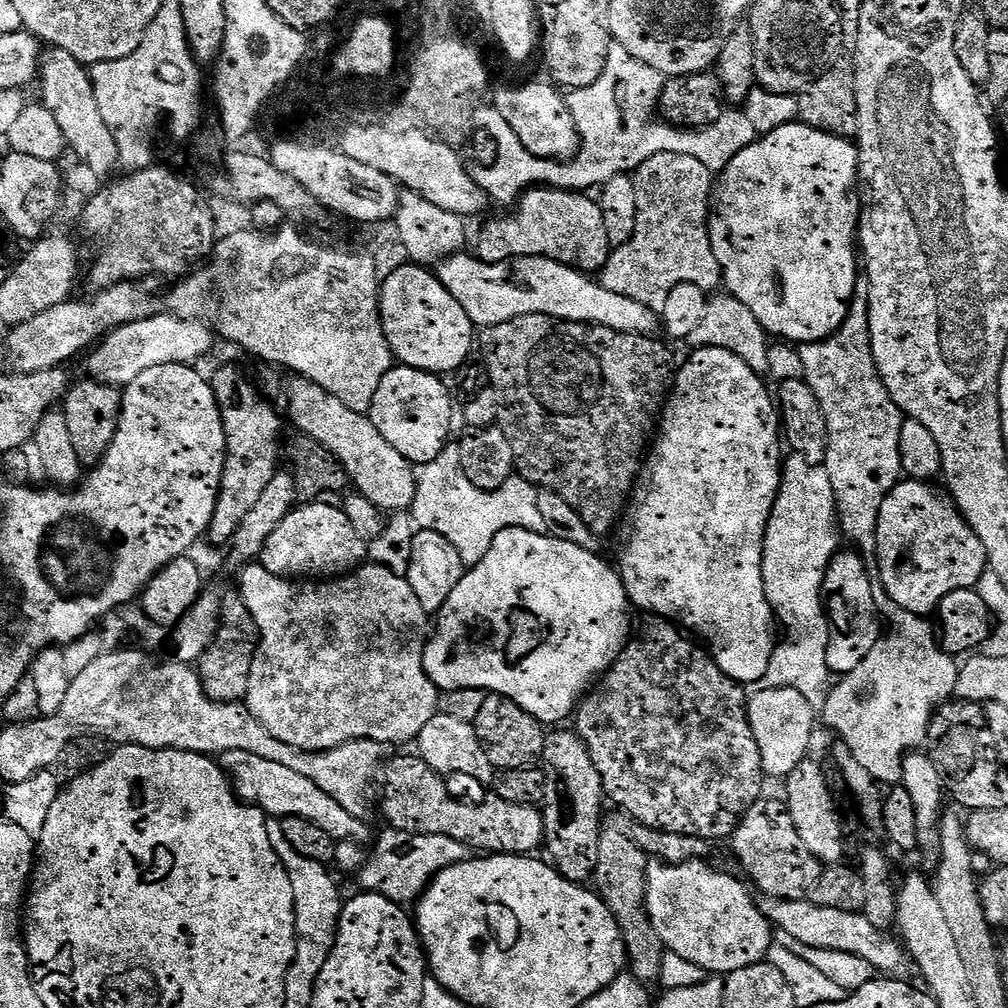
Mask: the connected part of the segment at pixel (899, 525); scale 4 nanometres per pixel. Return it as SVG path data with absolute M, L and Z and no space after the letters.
M904 478L894 486L894 490L886 494L882 510L878 510L874 557L875 563L880 563L879 587L883 588L889 601L902 610L925 618L931 617L931 612L933 615L939 609L946 594L975 589L988 566L982 542L978 542L970 526L964 523L951 499L943 495L940 497L931 487L933 487L931 483Z

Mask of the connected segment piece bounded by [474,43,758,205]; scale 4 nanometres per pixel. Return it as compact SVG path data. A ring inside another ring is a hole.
M613 43L598 80L585 88L569 91L566 96L568 109L577 125L596 124L596 156L580 150L563 162L539 160L529 155L514 130L510 130L510 126L497 112L488 110L482 113L474 123L475 127L491 134L499 146L499 152L492 167L481 171L482 178L477 179L477 184L491 201L493 199L508 205L515 203L533 186L587 193L592 190L588 188L599 189L610 178L635 173L642 162L654 158L654 154L686 154L690 158L698 158L698 162L702 162L708 172L719 174L758 138L754 125L750 123L750 118L746 118L743 110L721 111L717 120L703 128L661 122L658 119L658 105L664 81L665 77L658 70L638 62L638 58L631 56L623 46Z

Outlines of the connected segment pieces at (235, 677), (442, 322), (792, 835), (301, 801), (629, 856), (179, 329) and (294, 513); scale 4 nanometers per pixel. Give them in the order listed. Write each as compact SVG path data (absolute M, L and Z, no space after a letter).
M239 591L224 592L220 601L220 628L209 648L199 658L200 682L209 699L223 704L243 701L248 694L252 655L256 653L258 633Z
M409 262L394 270L380 287L380 325L393 357L412 368L393 366L382 378L378 394L370 409L370 419L378 433L412 466L434 462L449 443L448 423L452 420L452 400L448 392L432 376L424 372L442 374L461 369L467 363L466 357L474 346L474 326L457 304L457 300L444 289L435 273L425 265Z
M761 798L750 805L732 833L730 845L745 874L756 883L757 893L773 900L803 900L814 882L818 882L822 865L802 846L798 834L790 826L787 807L776 800Z
M222 752L218 757L218 763L235 781L234 788L239 799L259 808L269 817L297 816L306 822L314 822L318 830L326 830L326 834L330 834L333 842L342 840L360 842L368 832L364 820L346 814L346 810L342 810L338 802L322 794L322 790L318 790L318 786L314 786L310 778L302 778L302 774L290 770L290 766L282 766L282 762L266 762L266 758L258 758L245 752Z
M608 827L601 831L594 888L610 910L614 922L620 927L620 937L624 940L626 953L626 968L638 982L658 979L664 956L666 957L660 939L652 933L652 926L648 923L648 914L644 909L644 882L649 863L649 857L623 831Z
M153 314L147 320L123 324L121 328L115 328L113 332L108 333L87 353L88 368L90 371L96 372L92 373L96 383L107 384L109 388L123 390L130 382L134 382L134 378L138 378L138 374L143 374L145 370L154 370L154 366L195 365L197 363L195 360L202 359L211 350L212 340L214 341L213 329L209 325L207 328L206 325L207 323L195 320L179 320L176 316L167 314Z
M304 502L293 507L270 534L258 562L270 574L285 578L339 578L359 567L366 556L365 541L354 534L343 511L328 502Z

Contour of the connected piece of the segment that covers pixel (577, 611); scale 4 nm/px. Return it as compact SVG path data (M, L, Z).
M521 528L502 530L494 538L490 550L486 550L482 562L471 565L458 582L458 586L450 590L450 598L446 598L446 602L435 617L434 627L424 646L424 672L428 680L434 682L434 686L441 692L473 688L493 696L505 696L507 700L514 701L526 714L530 714L544 726L559 725L556 723L566 719L567 716L569 719L575 713L582 697L593 687L594 681L608 671L609 666L620 656L620 649L633 635L633 609L630 607L624 584L620 581L619 571L611 563L609 564L600 557L600 554L586 551L572 542L560 541L544 532L531 532Z

